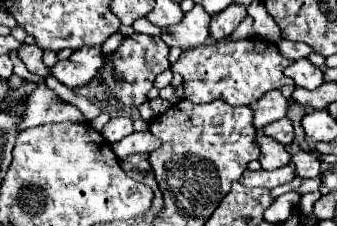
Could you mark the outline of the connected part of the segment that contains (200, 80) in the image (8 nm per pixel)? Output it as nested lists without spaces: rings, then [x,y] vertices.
[[[257,36],[257,40],[255,38],[241,38],[241,40],[223,38],[209,46],[185,50],[181,58],[171,66],[171,70],[181,74],[185,98],[195,104],[203,104],[203,102],[211,102],[219,98],[229,102],[231,106],[251,106],[269,90],[291,84],[291,78],[283,74],[283,70],[291,64],[293,60],[285,58],[275,44]]]

